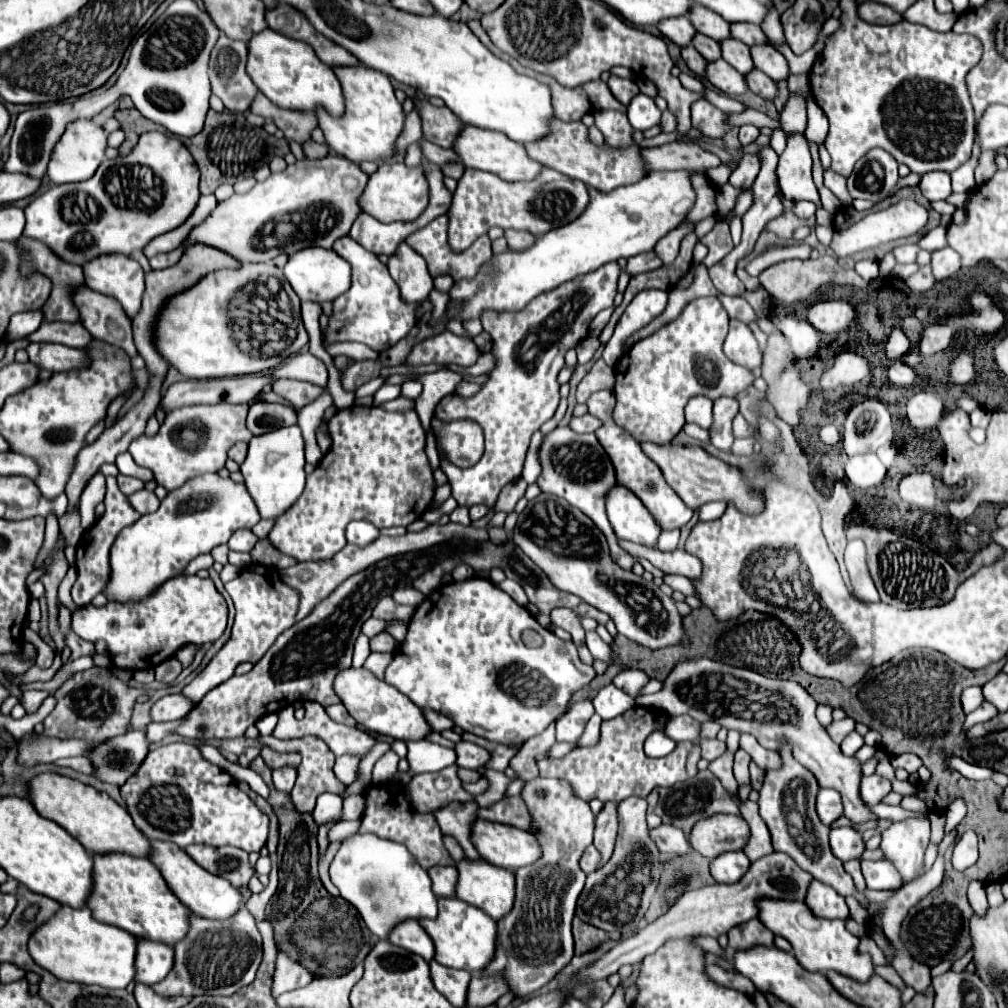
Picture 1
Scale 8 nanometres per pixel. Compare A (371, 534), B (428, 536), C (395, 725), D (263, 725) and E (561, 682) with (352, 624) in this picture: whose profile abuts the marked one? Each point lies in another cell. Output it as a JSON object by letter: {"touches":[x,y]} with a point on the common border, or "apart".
{"A":"apart","B":{"touches":[377,562]},"C":{"touches":[334,679]},"D":{"touches":[266,714]},"E":{"touches":[538,622]}}

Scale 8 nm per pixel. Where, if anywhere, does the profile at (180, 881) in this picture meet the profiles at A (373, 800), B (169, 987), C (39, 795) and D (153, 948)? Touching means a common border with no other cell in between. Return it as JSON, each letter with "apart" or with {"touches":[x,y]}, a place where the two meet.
{"A":"apart","B":{"touches":[215,918]},"C":{"touches":[150,848]},"D":"apart"}

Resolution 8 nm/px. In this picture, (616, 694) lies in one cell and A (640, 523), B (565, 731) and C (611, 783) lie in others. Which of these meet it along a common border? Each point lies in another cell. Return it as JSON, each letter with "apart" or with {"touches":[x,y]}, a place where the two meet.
{"A":"apart","B":{"touches":[593,706]},"C":{"touches":[619,714]}}

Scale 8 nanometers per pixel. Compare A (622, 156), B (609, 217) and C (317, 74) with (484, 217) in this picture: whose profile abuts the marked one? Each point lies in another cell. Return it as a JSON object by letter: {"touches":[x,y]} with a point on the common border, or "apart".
{"A":{"touches":[566,175]},"B":{"touches":[573,220]},"C":"apart"}

